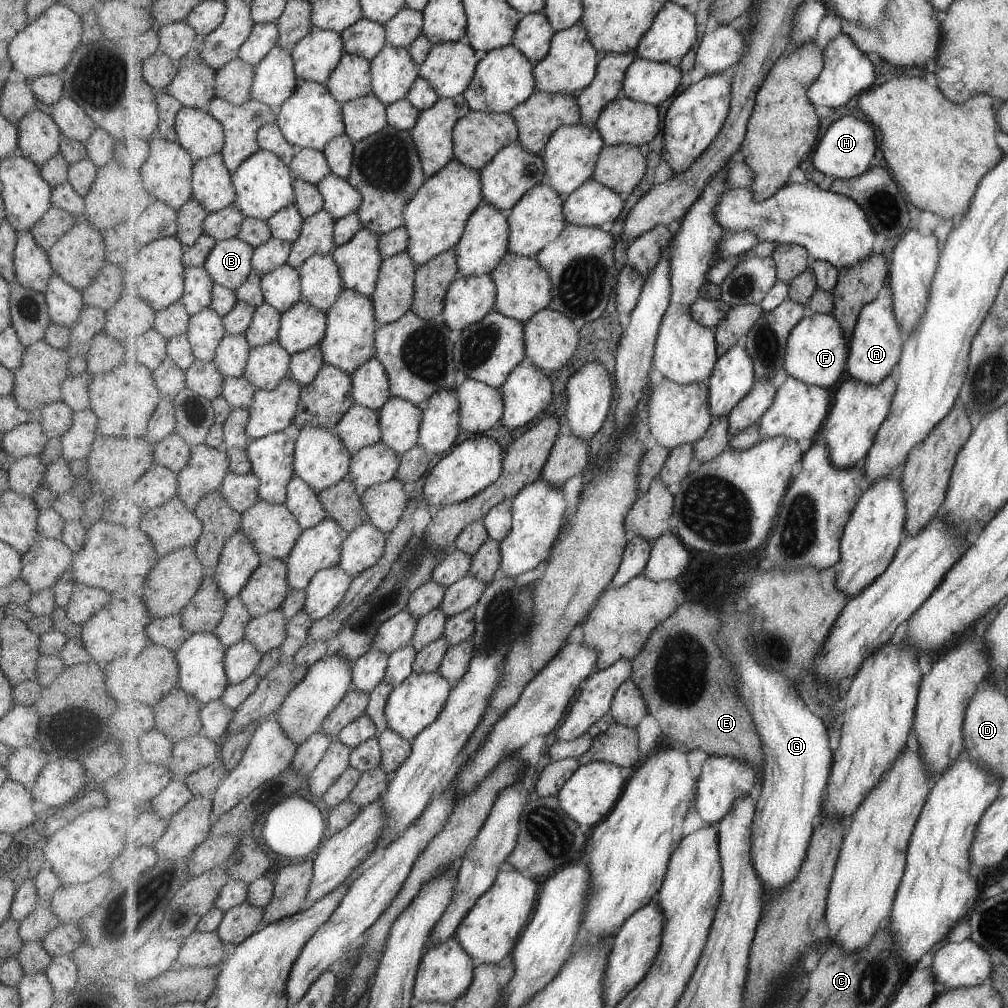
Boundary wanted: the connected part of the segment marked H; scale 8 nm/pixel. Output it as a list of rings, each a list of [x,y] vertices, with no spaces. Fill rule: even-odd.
[[[847,116],[830,125],[814,150],[812,162],[817,170],[827,176],[841,180],[852,179],[865,174],[875,165],[873,158],[877,156],[879,149],[881,150],[876,128],[870,122]]]

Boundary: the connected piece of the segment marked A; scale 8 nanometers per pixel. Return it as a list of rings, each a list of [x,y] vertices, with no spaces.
[[[877,297],[862,310],[850,342],[849,364],[846,377],[856,378],[867,384],[881,384],[895,372],[902,359],[905,334],[899,326],[894,313],[894,298]]]

